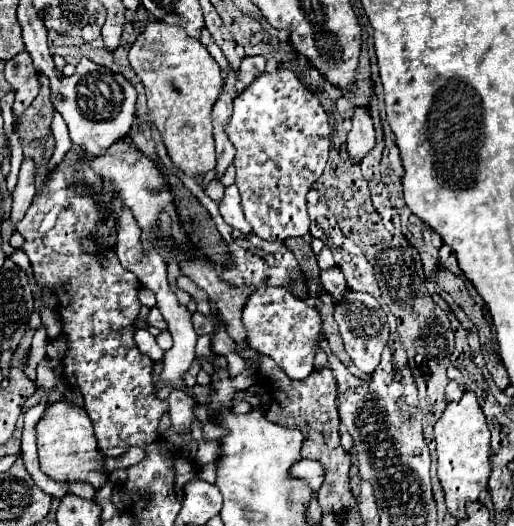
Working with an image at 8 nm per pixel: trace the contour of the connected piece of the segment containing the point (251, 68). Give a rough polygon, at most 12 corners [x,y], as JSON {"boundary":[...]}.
{"boundary":[[244,56],[238,80],[248,86],[264,72],[264,56]]}

